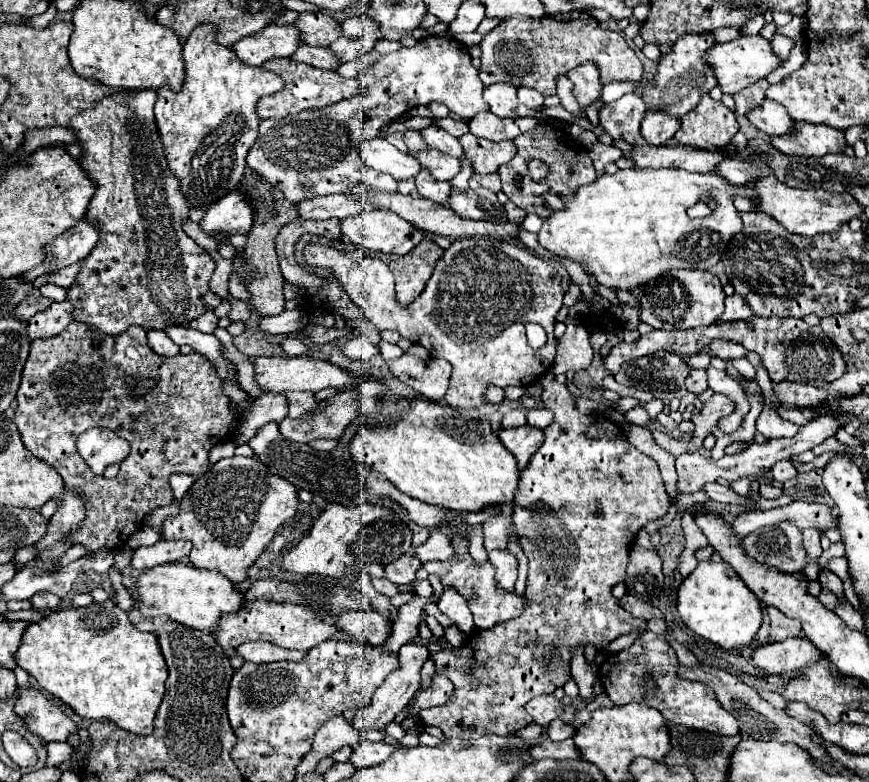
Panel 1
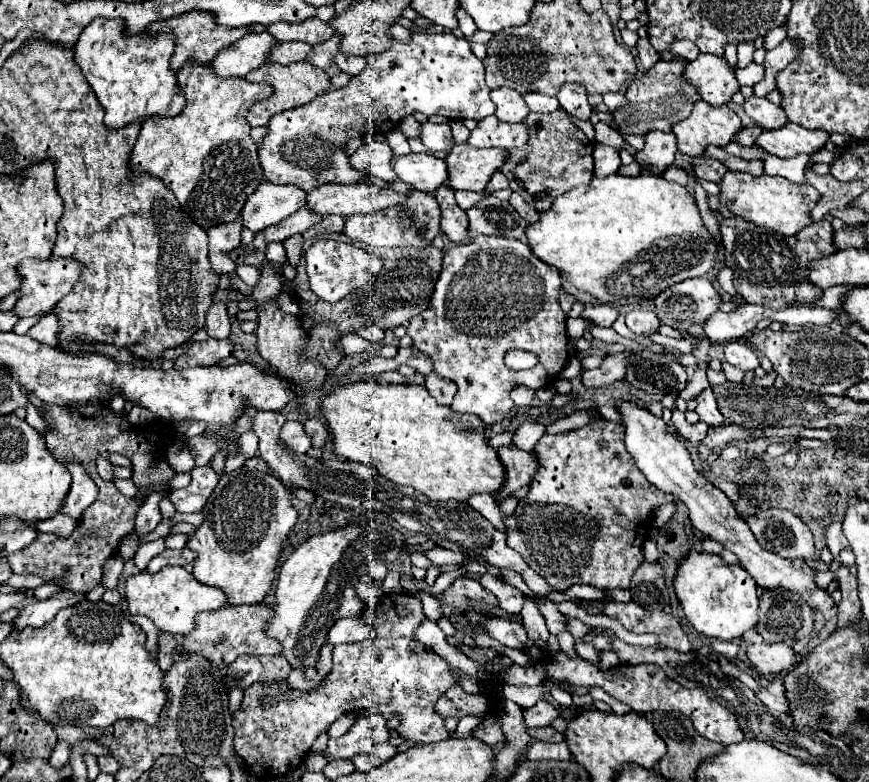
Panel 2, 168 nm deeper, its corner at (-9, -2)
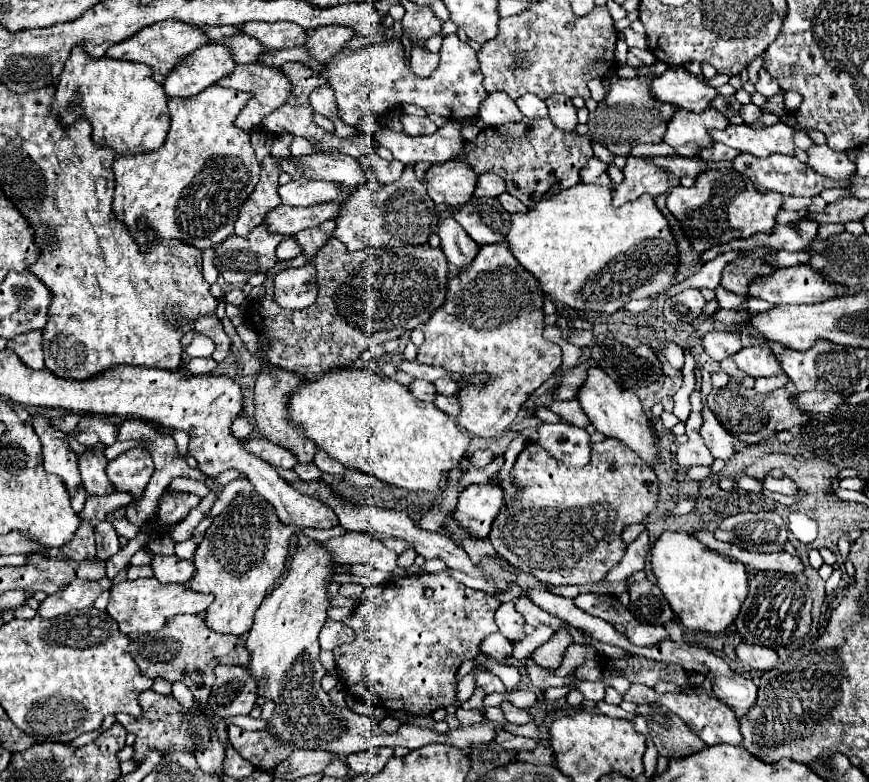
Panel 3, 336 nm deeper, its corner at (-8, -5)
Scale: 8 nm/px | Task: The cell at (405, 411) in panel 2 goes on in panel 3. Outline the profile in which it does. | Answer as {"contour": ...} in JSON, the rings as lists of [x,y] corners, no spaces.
{"contour":[[[337,369],[325,373],[325,377],[317,381],[307,381],[297,395],[291,397],[289,415],[293,417],[295,425],[305,429],[305,435],[315,445],[325,449],[345,467],[359,469],[407,491],[437,493],[445,481],[445,473],[455,467],[463,467],[467,461],[465,451],[471,437],[455,423],[455,419],[441,413],[433,403],[413,397],[407,385],[367,369]]]}

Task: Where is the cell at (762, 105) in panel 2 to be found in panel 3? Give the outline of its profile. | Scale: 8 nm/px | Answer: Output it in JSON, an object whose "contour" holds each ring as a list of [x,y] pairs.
{"contour":[[[749,103],[749,105],[741,105],[739,113],[741,113],[741,117],[743,117],[743,121],[745,121],[745,123],[759,121],[759,117],[763,115],[763,113],[761,113],[761,109],[759,109],[757,105],[753,105],[753,103]]]}

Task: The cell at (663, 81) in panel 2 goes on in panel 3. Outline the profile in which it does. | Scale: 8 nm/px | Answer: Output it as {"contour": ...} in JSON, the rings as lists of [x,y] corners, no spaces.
{"contour":[[[641,75],[641,77],[635,77],[635,79],[615,79],[609,85],[605,101],[599,103],[597,111],[589,113],[589,121],[587,121],[589,137],[595,143],[605,145],[613,155],[629,155],[629,149],[635,147],[635,145],[639,145],[639,143],[661,143],[663,137],[665,137],[665,131],[667,131],[667,123],[673,117],[677,105],[669,105],[665,101],[659,101],[653,95],[653,91],[651,91],[653,79],[655,79],[655,75]]]}

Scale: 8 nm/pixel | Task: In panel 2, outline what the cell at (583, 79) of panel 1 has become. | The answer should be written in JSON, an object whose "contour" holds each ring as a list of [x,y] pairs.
{"contour":[[[564,84],[556,96],[560,108],[578,120],[588,120],[592,108],[588,104],[588,94],[580,84]]]}

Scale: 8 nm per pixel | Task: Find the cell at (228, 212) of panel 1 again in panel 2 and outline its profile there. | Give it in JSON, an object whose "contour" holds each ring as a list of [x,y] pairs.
{"contour":[[[264,182],[246,200],[240,218],[246,228],[260,232],[294,214],[298,208],[302,208],[304,202],[306,192],[302,192],[302,188],[292,188],[292,184]]]}

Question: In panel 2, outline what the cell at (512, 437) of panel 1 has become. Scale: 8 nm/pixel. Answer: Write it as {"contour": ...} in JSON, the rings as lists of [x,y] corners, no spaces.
{"contour":[[[514,446],[498,448],[498,460],[502,460],[502,466],[506,468],[506,488],[502,488],[502,492],[496,492],[494,500],[502,502],[510,494],[518,492],[522,486],[530,484],[538,464],[534,452],[526,452]]]}

